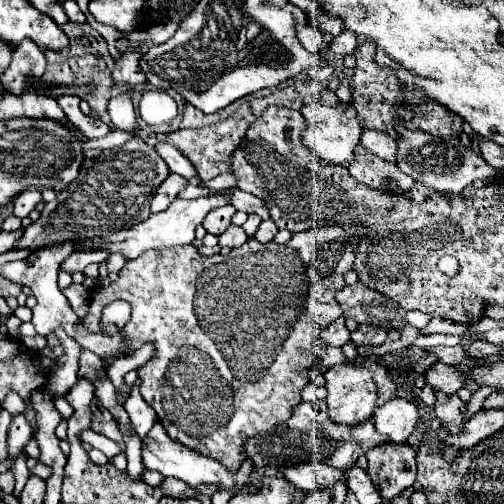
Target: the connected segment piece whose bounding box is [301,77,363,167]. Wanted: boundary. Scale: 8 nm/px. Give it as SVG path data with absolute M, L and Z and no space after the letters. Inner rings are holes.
M345 77L337 89L337 97L339 101L347 103L347 109L341 109L341 107L325 107L325 105L319 105L319 103L307 103L303 105L301 109L301 115L305 117L307 121L307 127L303 131L303 139L305 139L305 145L311 147L313 151L317 151L321 155L321 159L329 161L329 163L337 163L337 165L349 165L353 159L355 159L355 147L359 143L359 137L361 137L361 125L357 121L357 111L353 111L353 107L349 107L349 85L351 85L351 77Z

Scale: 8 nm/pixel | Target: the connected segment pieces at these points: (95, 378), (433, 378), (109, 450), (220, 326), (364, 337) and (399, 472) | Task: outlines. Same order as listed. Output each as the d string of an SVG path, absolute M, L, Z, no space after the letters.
M81 351L79 357L79 375L77 379L87 379L93 383L93 387L97 383L101 383L103 379L107 379L107 369L105 363L101 361L99 355L93 355L93 351Z
M433 363L427 371L425 371L425 383L435 389L441 391L445 395L453 395L459 387L463 387L467 381L467 375L459 369L455 369L453 365L445 365L445 363Z
M92 429L82 431L80 439L82 442L89 443L91 447L97 447L97 449L105 451L107 457L113 457L113 455L119 453L119 447L113 443L113 440L94 432Z
M357 227L301 231L293 233L291 241L283 245L275 241L263 245L247 239L241 247L231 249L229 255L213 257L201 255L193 245L161 251L161 255L141 255L127 261L115 283L93 293L89 313L81 323L87 331L95 331L99 327L99 309L115 299L129 301L133 309L131 321L121 329L125 355L133 355L145 343L155 345L153 357L139 369L145 403L155 409L171 439L213 455L237 471L243 463L243 441L249 435L269 431L291 415L293 405L301 401L301 389L309 379L311 367L317 365L319 353L327 347L319 339L319 331L325 331L343 313L335 293L347 285L343 277L353 267L359 235L351 231L357 231Z
M359 325L357 331L351 333L351 341L359 347L379 347L387 339L387 333L381 331L381 327L373 325Z
M383 443L367 451L369 477L377 493L385 499L397 497L415 483L415 451L409 443Z

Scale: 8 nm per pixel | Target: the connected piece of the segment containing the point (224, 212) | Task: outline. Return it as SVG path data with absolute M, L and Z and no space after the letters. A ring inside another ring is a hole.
M219 207L219 209L213 209L203 219L203 227L209 233L213 233L213 235L221 235L231 225L231 215L233 213L235 213L235 207Z

